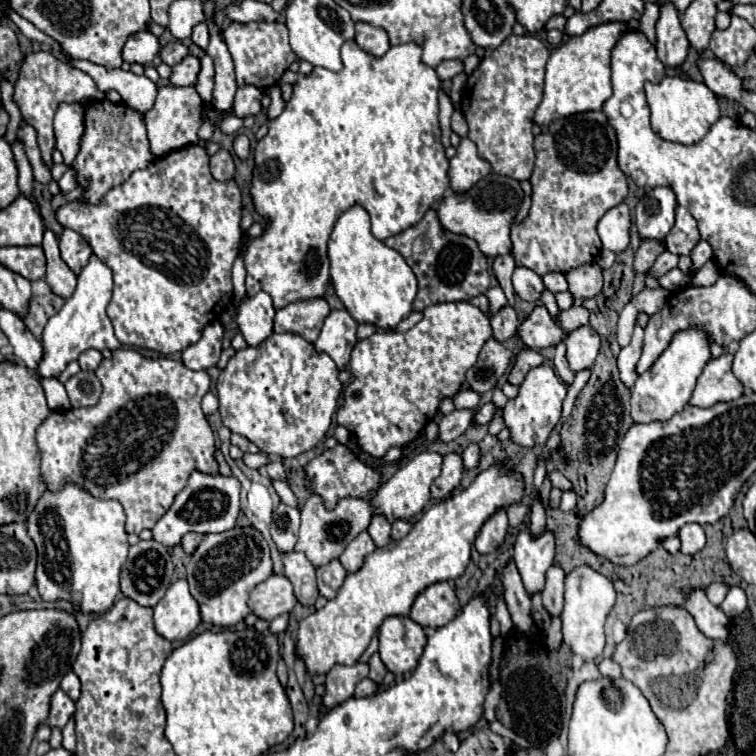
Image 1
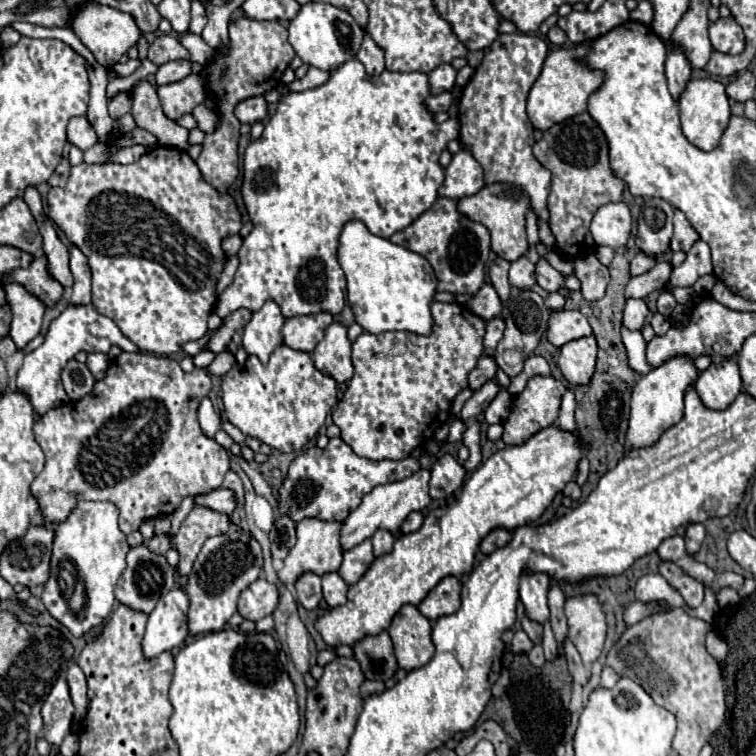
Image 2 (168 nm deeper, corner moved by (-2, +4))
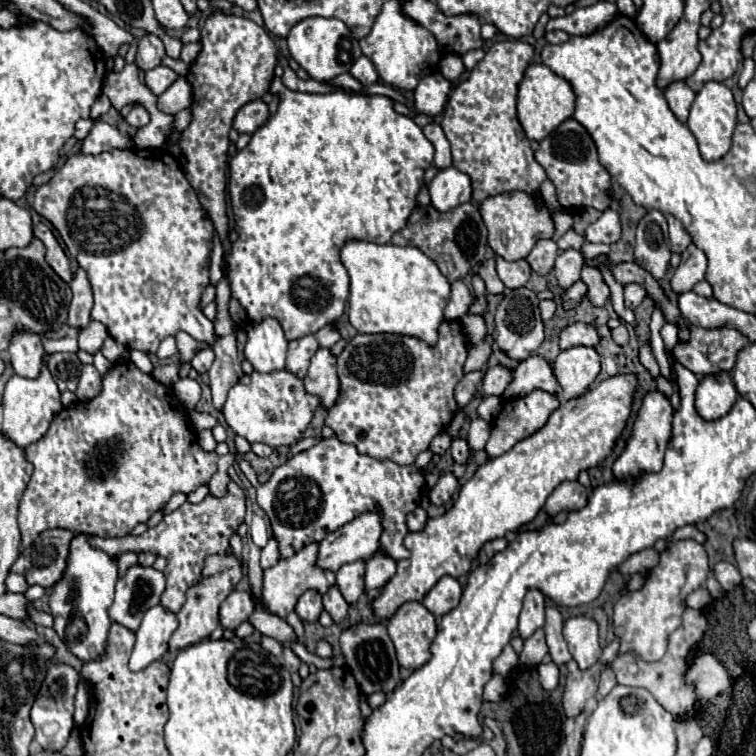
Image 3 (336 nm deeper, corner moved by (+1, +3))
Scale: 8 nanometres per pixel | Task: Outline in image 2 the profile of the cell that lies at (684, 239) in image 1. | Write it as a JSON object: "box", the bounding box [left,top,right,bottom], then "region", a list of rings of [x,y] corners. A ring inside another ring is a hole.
{"box":[671,210,699,252],"region":[[[675,210],[673,226],[675,226],[675,236],[671,240],[671,250],[673,252],[677,252],[677,250],[689,252],[689,248],[699,240],[699,234],[693,230],[693,226],[687,222],[687,218],[681,210]]]}

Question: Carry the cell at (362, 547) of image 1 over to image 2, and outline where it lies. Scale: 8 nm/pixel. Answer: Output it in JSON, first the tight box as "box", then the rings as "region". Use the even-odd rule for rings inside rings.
{"box":[339,540,375,586],"region":[[[365,540],[357,548],[351,548],[349,552],[343,554],[343,564],[339,568],[339,576],[349,586],[353,586],[369,570],[369,566],[371,566],[373,560],[375,560],[375,556],[373,556],[371,540]]]}

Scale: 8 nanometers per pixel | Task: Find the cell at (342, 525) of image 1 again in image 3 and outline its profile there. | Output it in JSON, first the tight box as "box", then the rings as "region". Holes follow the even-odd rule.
{"box":[262,541,334,617],"region":[[[312,541],[310,545],[304,545],[302,549],[298,549],[298,553],[294,553],[292,557],[280,559],[274,567],[264,571],[262,601],[266,603],[270,613],[274,613],[278,617],[286,617],[288,613],[294,611],[294,605],[296,605],[298,597],[302,595],[302,591],[316,589],[318,593],[326,593],[328,587],[334,585],[334,573],[328,569],[318,569],[316,559],[318,559],[318,543]]]}

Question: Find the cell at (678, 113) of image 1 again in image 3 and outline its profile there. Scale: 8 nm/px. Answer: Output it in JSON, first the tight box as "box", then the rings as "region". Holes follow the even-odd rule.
{"box":[686,81,736,161],"region":[[[718,81],[706,83],[696,93],[696,99],[690,107],[690,117],[688,117],[686,125],[694,133],[694,137],[698,141],[698,147],[700,147],[700,155],[706,161],[716,161],[716,159],[724,157],[730,149],[732,131],[736,127],[736,103],[734,103],[732,91],[724,83],[718,83]]]}

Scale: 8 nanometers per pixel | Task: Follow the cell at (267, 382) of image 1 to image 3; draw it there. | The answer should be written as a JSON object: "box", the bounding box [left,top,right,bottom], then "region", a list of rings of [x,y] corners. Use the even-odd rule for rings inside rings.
{"box":[222,369,318,449],"region":[[[278,369],[268,375],[258,371],[242,375],[230,389],[222,413],[226,417],[228,427],[236,435],[244,437],[248,443],[266,443],[276,449],[282,445],[290,447],[298,439],[302,439],[318,407],[318,397],[306,393],[304,381],[298,375],[290,373],[288,369]]]}

